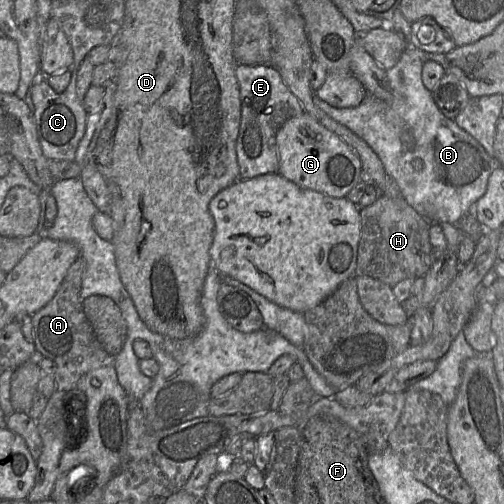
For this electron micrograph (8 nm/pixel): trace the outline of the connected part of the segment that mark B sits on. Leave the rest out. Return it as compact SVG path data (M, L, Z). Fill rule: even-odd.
M403 52L398 63L386 70L392 92L390 100L367 95L361 104L350 108L332 107L316 96L314 102L371 147L413 209L431 221L455 225L485 194L491 173L500 165L473 136L439 110L432 92L423 84L423 64L418 57ZM403 131L413 135L413 148L402 142ZM414 160L423 164L420 171L413 168Z

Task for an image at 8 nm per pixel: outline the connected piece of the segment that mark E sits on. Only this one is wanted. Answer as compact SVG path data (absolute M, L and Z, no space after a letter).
M238 64L235 75L241 101L241 120L236 140L239 178L250 179L267 173L278 173L276 134L287 120L304 113L304 108L272 65Z

